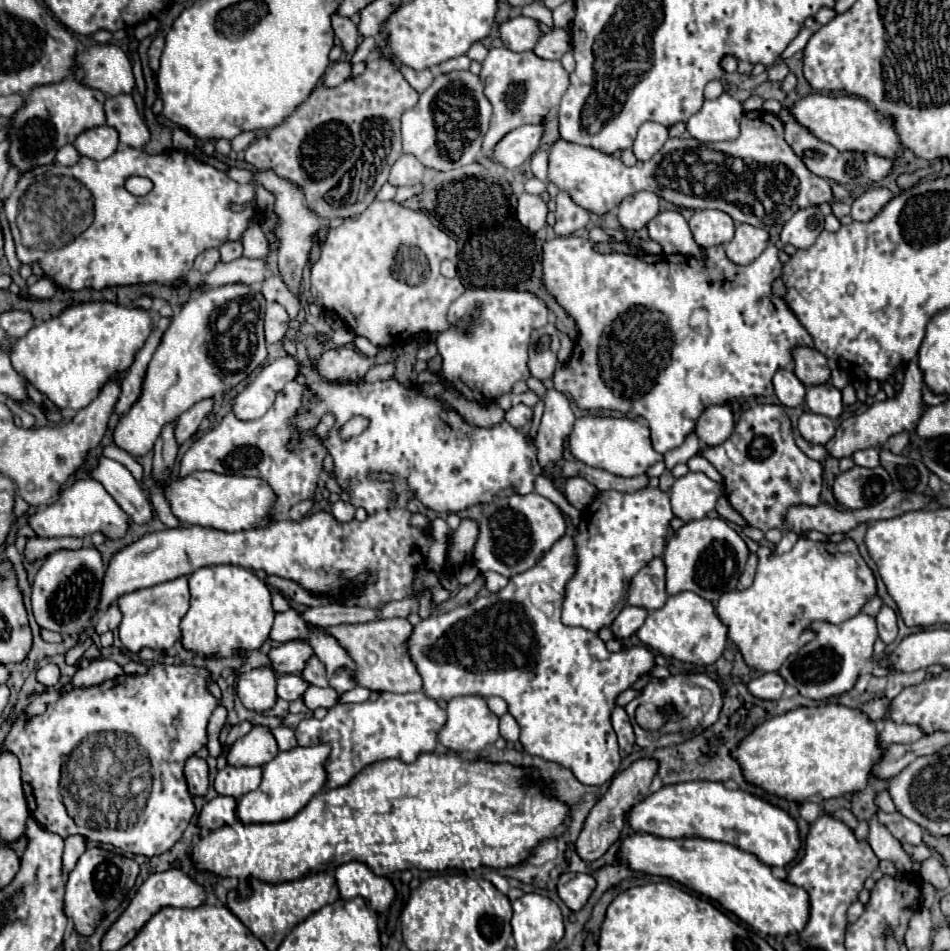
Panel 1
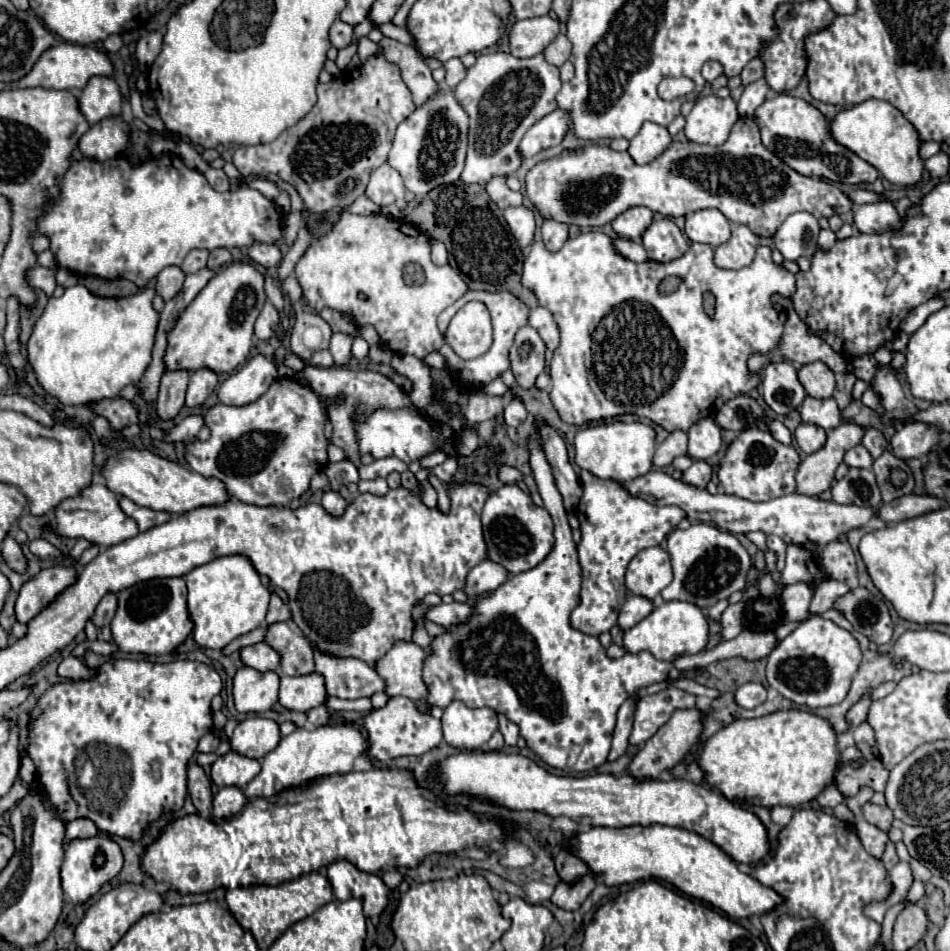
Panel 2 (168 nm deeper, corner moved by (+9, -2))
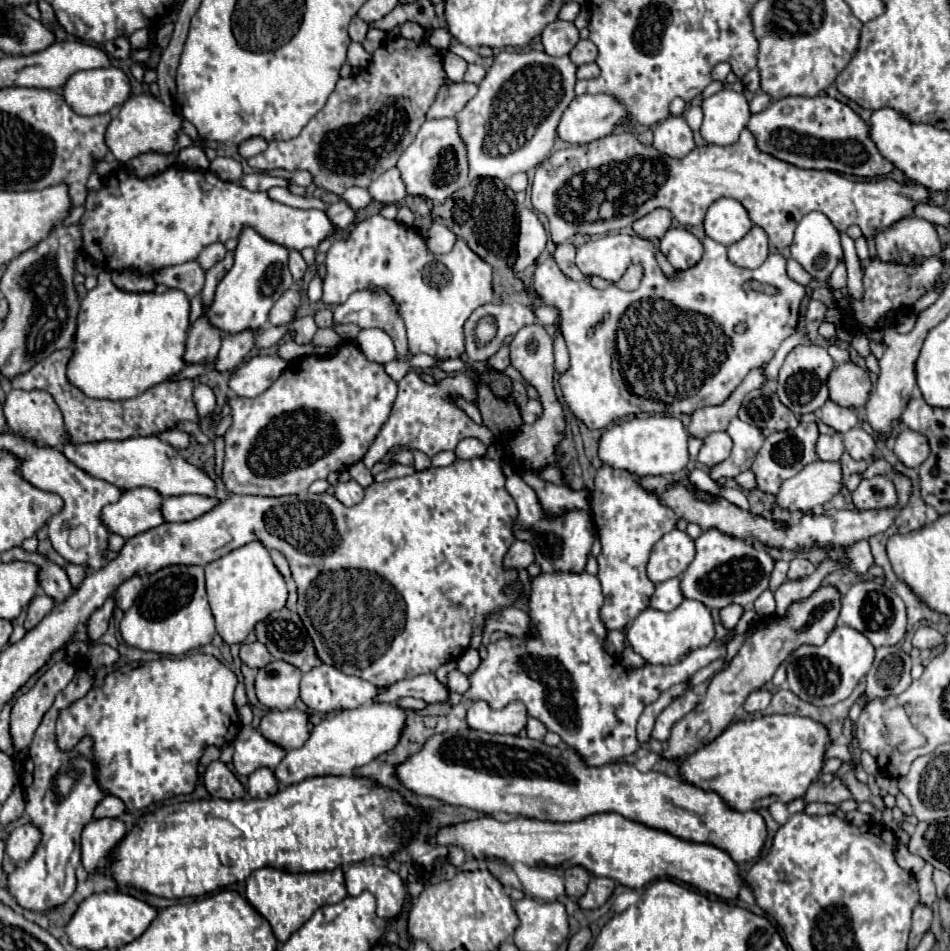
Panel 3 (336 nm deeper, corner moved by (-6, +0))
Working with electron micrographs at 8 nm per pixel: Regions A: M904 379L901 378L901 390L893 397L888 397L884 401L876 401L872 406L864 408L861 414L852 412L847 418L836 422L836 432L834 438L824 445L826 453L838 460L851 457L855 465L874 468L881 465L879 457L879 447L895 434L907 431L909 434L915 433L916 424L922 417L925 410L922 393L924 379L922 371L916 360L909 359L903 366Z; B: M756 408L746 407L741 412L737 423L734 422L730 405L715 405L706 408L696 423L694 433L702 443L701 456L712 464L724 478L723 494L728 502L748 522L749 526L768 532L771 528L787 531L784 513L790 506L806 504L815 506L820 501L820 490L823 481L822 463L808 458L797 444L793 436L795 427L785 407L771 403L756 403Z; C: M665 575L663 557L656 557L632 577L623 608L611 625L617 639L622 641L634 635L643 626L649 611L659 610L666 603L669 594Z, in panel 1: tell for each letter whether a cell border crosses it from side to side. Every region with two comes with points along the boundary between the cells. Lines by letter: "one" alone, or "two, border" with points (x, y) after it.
A: two, border (878, 449), (870, 446), (858, 449), (851, 457)
B: two, border (735, 423), (731, 433), (722, 443), (702, 446)
C: two, border (625, 603), (639, 605), (649, 610)

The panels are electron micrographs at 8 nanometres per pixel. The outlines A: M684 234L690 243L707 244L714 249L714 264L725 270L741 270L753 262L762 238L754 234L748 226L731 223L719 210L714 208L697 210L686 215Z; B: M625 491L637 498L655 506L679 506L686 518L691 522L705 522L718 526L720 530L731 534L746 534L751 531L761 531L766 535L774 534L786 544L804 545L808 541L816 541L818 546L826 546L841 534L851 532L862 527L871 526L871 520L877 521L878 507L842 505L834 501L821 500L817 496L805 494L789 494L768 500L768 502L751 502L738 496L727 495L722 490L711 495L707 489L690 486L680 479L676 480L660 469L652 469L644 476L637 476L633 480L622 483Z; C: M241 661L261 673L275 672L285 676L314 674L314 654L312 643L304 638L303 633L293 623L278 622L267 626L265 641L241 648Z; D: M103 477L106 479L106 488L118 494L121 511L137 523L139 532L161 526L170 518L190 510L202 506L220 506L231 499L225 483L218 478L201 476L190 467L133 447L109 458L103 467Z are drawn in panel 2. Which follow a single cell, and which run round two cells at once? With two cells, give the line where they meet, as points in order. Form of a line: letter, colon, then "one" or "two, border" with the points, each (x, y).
A: two, border (732, 223), (728, 239), (714, 249)
B: one
C: two, border (264, 642), (280, 655), (279, 672)
D: two, border (118, 495), (124, 495), (139, 505), (150, 507), (157, 511), (166, 511), (172, 516)

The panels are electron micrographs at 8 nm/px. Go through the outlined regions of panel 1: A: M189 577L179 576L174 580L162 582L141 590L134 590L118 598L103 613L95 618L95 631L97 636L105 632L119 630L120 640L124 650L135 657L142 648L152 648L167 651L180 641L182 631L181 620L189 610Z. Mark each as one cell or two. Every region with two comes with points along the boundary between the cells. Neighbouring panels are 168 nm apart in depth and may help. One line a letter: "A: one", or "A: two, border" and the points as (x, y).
A: two, border (116, 602), (122, 616), (117, 628)

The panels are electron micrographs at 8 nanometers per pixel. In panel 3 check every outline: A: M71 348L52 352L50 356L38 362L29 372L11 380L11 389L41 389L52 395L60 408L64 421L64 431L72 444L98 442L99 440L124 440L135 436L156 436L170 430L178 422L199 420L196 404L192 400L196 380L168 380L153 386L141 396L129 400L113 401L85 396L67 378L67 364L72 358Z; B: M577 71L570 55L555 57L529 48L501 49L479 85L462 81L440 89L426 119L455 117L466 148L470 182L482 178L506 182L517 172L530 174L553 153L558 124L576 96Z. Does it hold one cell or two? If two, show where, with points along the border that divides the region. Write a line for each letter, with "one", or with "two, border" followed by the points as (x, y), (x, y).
A: one
B: two, border (479, 85), (477, 91), (455, 116)

